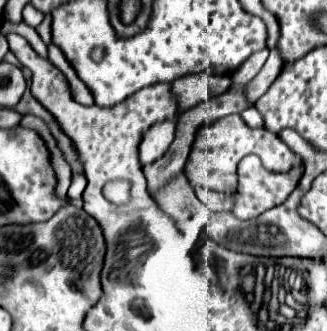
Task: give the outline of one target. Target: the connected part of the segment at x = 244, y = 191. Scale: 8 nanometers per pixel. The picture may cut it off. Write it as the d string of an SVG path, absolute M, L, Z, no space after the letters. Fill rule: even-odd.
M239 162L239 186L237 200L231 212L241 218L257 218L261 212L281 204L297 186L303 170L295 168L285 174L273 174L261 166L261 162Z

